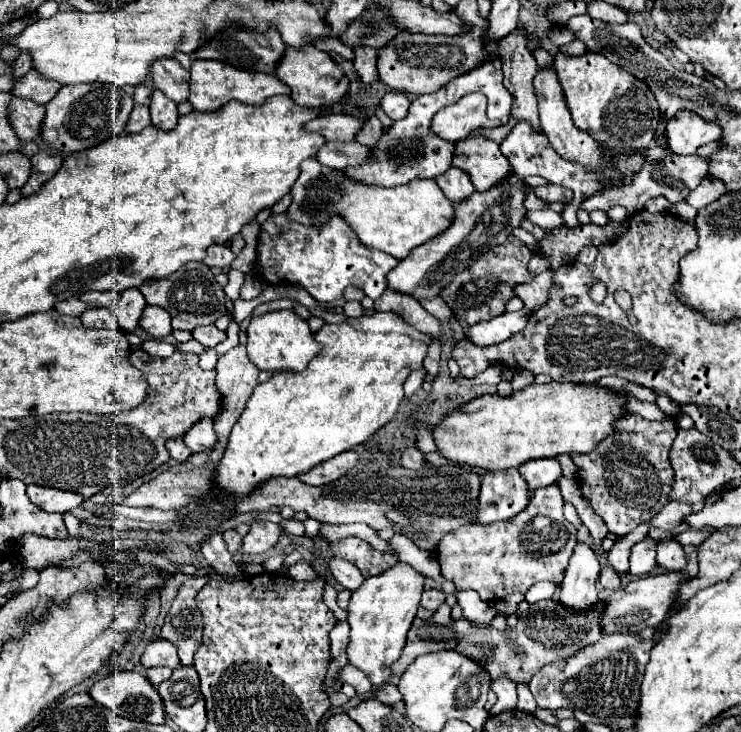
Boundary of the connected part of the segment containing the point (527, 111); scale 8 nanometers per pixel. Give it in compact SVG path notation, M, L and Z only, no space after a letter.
M516 28L506 38L502 38L500 60L502 60L502 70L504 70L504 86L512 94L512 102L514 102L510 116L516 120L530 120L530 124L534 124L534 128L538 128L542 132L540 120L538 120L538 104L536 104L536 96L534 96L534 88L532 88L532 78L536 76L538 64L532 56L532 50L528 48L528 34L524 28Z

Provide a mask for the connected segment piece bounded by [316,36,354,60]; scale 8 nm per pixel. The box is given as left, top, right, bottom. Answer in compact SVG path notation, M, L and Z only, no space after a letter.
M334 36L316 42L316 46L318 46L320 50L324 50L324 52L334 52L334 54L346 58L346 60L354 60L354 50L348 48L348 46L344 46L344 44L340 44L340 40L334 38Z

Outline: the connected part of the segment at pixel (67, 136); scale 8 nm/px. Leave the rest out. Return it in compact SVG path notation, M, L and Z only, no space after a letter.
M72 84L62 86L54 100L44 108L46 116L42 120L40 140L62 154L74 154L122 134L134 108L134 100L122 88L114 88L112 84Z

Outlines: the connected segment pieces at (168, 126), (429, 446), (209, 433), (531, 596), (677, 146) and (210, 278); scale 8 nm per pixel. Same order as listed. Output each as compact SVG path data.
M154 90L154 94L152 94L150 112L152 112L154 126L158 126L162 130L174 130L174 126L178 122L178 106L158 90Z
M418 424L418 438L420 438L420 450L424 452L424 454L430 454L430 452L436 452L436 446L434 446L434 440L432 440L432 436L424 430L424 426L420 426Z
M202 418L198 424L194 424L194 428L190 428L190 432L186 432L182 436L182 440L192 452L200 452L200 450L210 448L216 442L212 420L210 418Z
M542 581L534 584L525 594L526 601L533 605L541 600L552 599L556 585L552 582Z
M680 110L666 124L666 136L672 152L696 154L700 146L718 142L722 138L722 128L714 120L702 120L702 116L690 110Z
M202 262L184 264L178 272L166 276L166 278L148 280L146 284L142 284L140 292L144 294L148 304L154 304L154 306L168 310L168 314L172 316L172 328L174 330L192 332L198 326L214 324L226 312L224 288L214 280L214 274Z

